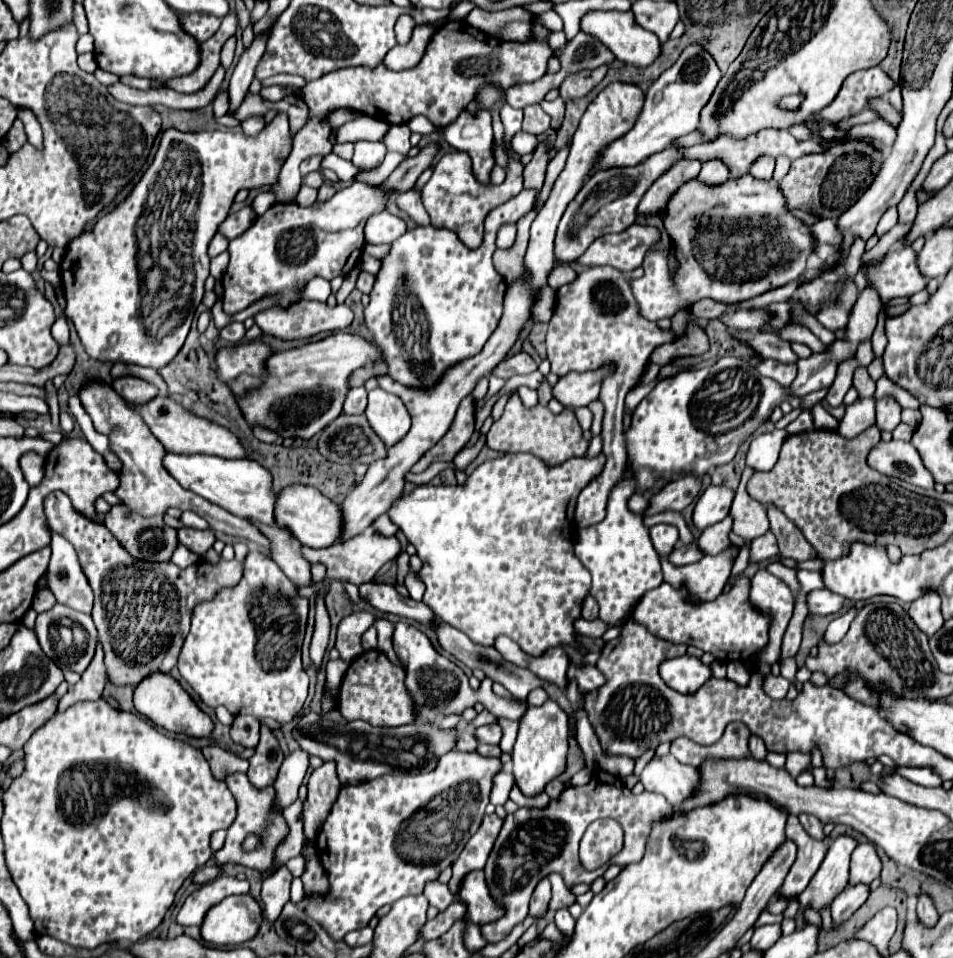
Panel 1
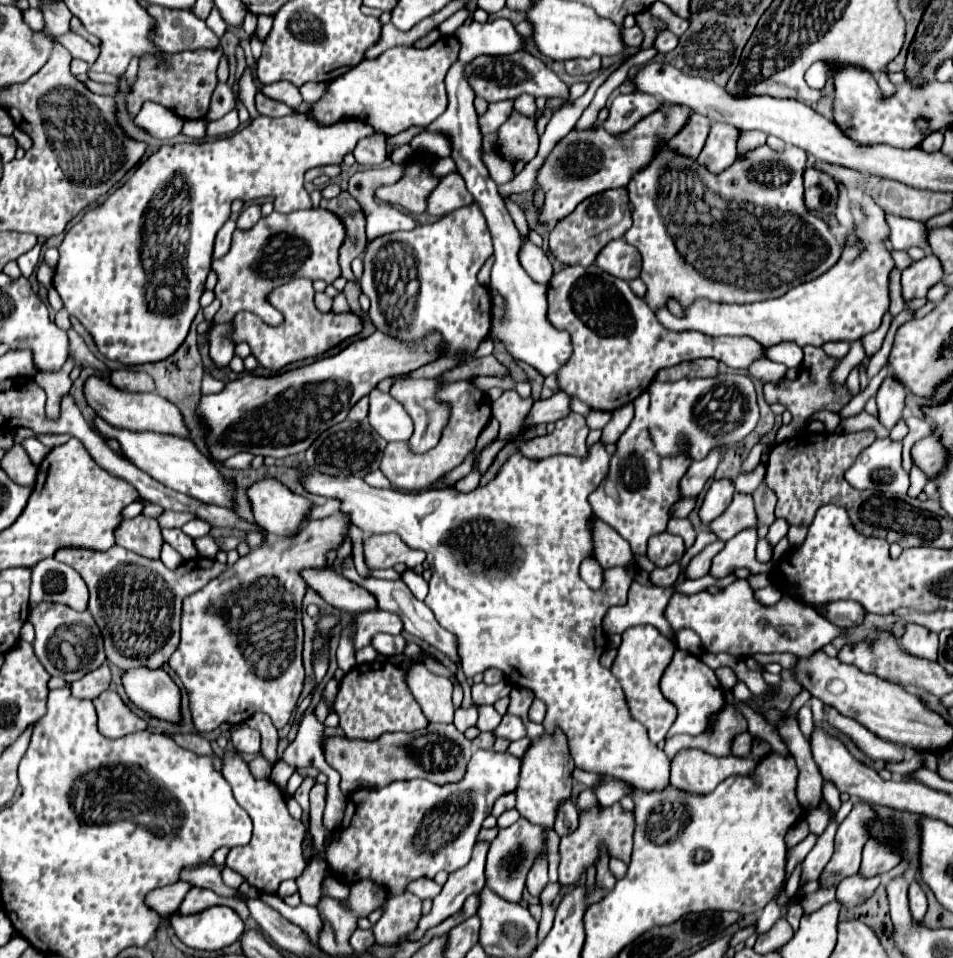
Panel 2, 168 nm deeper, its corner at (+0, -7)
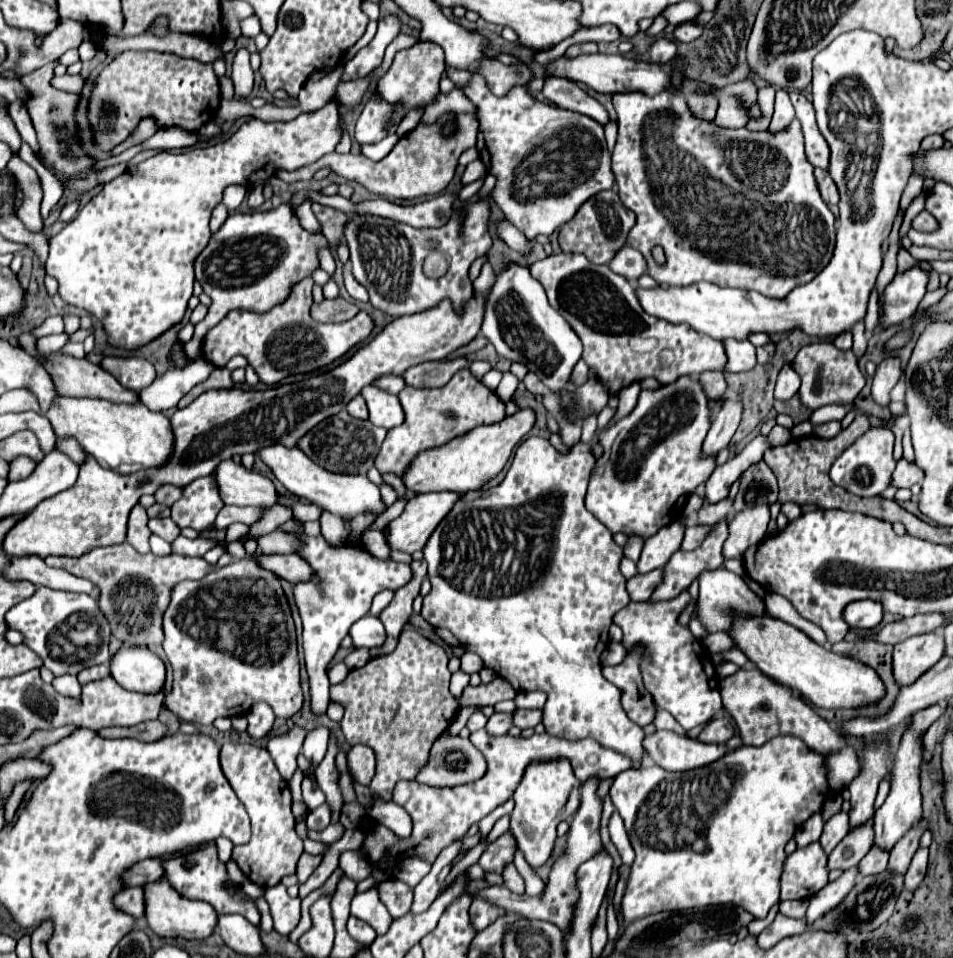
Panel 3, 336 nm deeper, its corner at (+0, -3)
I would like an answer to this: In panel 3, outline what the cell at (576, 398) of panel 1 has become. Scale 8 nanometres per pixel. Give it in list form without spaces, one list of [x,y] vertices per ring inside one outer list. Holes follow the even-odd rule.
[[[530,408],[518,410],[514,416],[508,416],[498,424],[478,426],[478,428],[450,440],[444,446],[424,450],[418,456],[414,456],[412,464],[402,474],[402,482],[404,482],[406,490],[414,492],[414,494],[440,492],[440,490],[452,490],[452,492],[478,490],[504,468],[514,446],[520,442],[520,438],[524,434],[530,432],[532,426],[534,426],[534,412]]]

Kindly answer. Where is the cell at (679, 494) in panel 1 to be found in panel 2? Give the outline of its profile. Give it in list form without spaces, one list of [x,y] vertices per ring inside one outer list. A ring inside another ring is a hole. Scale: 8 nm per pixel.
[[[710,452],[704,460],[690,464],[688,472],[680,480],[680,498],[694,498],[702,492],[708,478],[714,476],[720,456],[722,456],[722,452]]]

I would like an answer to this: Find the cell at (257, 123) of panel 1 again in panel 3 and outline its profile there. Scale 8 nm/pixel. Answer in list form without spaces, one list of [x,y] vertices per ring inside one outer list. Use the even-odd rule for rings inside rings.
[[[238,50],[236,56],[234,56],[234,66],[232,66],[232,80],[234,80],[234,88],[236,88],[236,94],[238,96],[244,96],[248,98],[250,92],[252,92],[252,86],[254,86],[254,72],[250,68],[250,62],[248,62],[250,54],[248,50]]]

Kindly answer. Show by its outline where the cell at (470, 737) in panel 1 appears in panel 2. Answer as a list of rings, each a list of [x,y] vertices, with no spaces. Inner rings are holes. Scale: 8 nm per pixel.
[[[482,732],[478,738],[472,740],[472,746],[474,746],[476,750],[480,750],[480,748],[482,748],[482,750],[490,750],[492,744],[494,744],[494,740],[496,740],[496,738],[492,736],[492,732]]]

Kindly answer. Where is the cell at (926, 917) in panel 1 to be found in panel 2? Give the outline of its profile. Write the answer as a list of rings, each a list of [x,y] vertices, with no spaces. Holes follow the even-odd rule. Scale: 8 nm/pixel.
[[[916,882],[910,884],[910,894],[908,894],[908,898],[910,898],[910,912],[912,912],[914,920],[916,920],[916,922],[924,920],[924,916],[926,916],[926,912],[928,912],[928,900],[926,900],[926,894],[922,892],[920,884],[916,884]]]

